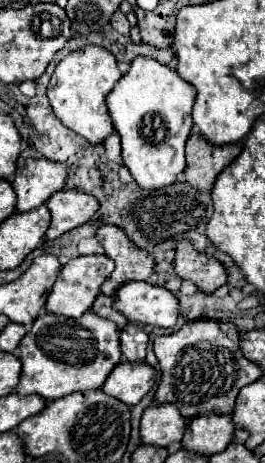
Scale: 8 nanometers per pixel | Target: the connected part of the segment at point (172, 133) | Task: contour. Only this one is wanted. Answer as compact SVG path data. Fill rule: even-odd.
M134 58L130 70L118 80L106 98L114 130L122 142L124 166L144 190L164 188L184 172L184 144L192 130L194 88L176 70L152 60Z

